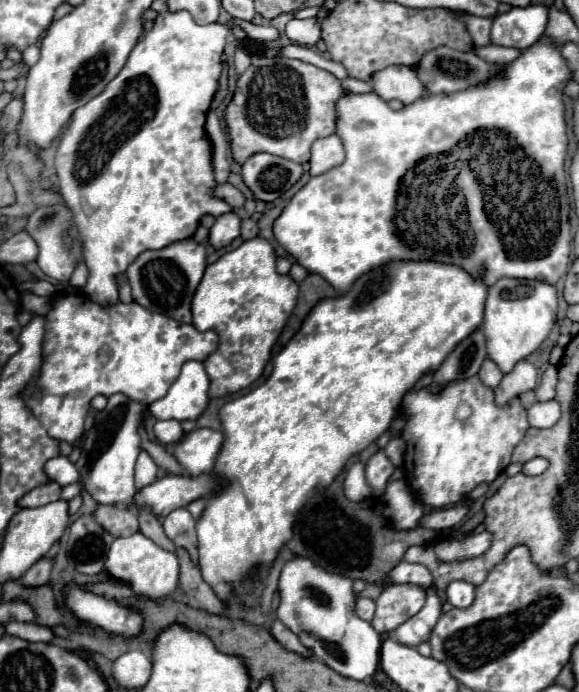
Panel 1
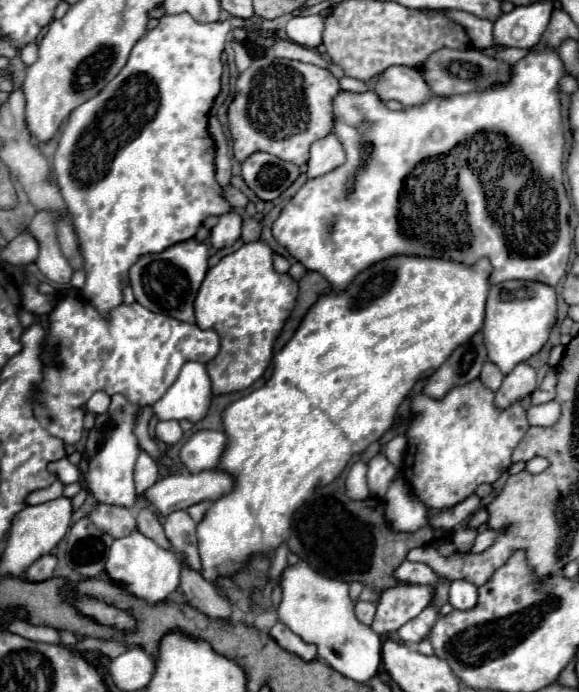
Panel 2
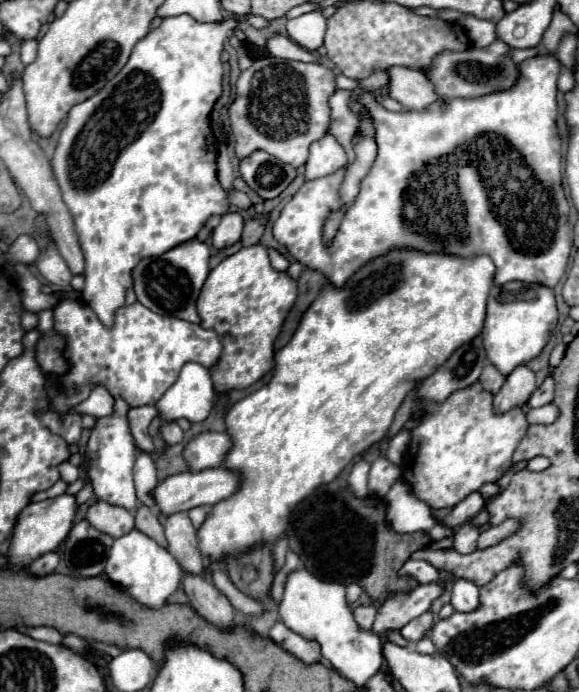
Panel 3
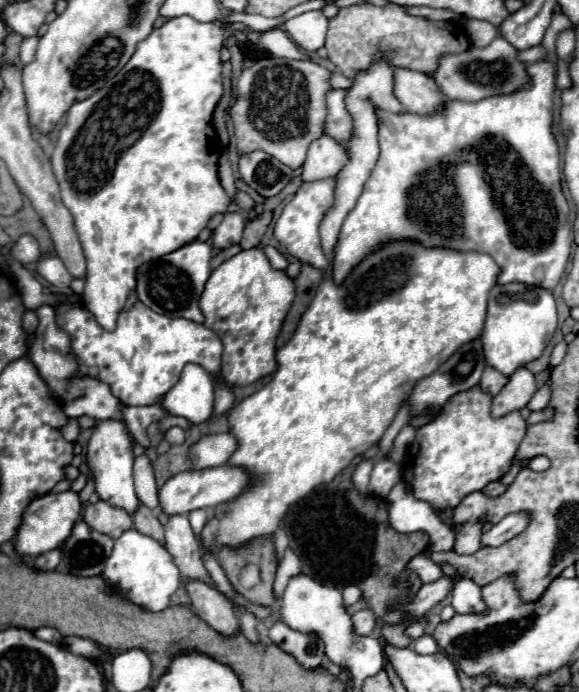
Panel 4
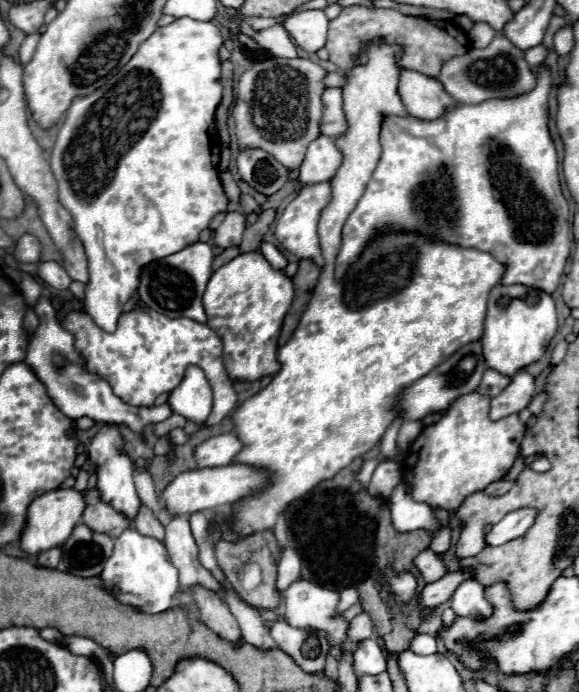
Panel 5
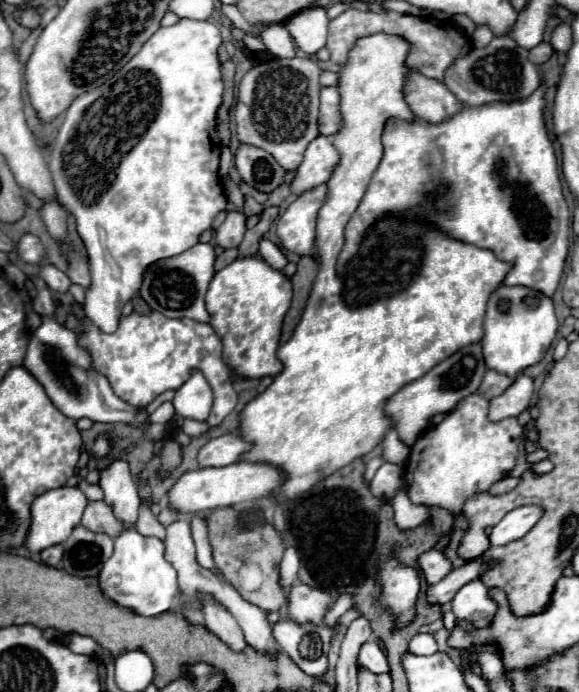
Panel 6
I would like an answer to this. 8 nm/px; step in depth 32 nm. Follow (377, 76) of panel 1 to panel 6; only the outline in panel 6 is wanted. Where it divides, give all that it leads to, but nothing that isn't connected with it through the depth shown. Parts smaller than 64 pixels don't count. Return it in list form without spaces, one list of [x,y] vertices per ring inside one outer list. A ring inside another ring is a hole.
[[[410,70],[404,80],[404,98],[412,114],[420,120],[428,122],[440,122],[452,116],[452,112],[458,112],[462,108],[460,100],[444,88],[442,82],[422,76],[416,70]]]

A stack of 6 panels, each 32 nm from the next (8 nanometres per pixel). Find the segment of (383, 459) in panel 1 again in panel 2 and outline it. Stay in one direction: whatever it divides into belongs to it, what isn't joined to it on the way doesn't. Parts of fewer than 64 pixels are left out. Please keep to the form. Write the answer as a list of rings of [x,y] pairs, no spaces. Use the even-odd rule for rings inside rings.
[[[380,452],[368,462],[368,488],[374,496],[382,498],[390,486],[390,482],[396,478],[398,468],[388,462],[388,458]]]

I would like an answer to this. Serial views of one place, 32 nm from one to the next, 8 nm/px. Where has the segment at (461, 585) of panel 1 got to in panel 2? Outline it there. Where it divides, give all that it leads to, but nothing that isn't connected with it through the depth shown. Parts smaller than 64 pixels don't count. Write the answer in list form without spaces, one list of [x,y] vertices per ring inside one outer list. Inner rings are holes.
[[[454,580],[450,584],[450,604],[458,610],[468,610],[476,604],[478,588],[466,580]]]

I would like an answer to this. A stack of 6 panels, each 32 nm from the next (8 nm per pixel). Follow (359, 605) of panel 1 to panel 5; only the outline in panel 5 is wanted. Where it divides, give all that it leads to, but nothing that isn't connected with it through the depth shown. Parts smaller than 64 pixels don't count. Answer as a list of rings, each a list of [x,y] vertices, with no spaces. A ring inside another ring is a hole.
[[[360,612],[360,614],[354,616],[352,622],[350,622],[346,652],[352,652],[352,648],[358,644],[358,640],[370,638],[370,636],[374,636],[374,624],[372,624],[372,618],[370,618],[368,612]]]

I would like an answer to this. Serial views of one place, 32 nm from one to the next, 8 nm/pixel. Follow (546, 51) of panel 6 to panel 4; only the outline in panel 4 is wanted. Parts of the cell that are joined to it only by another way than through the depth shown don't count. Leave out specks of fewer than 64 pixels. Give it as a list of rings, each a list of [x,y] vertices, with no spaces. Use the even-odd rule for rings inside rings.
[[[534,46],[534,48],[526,48],[518,52],[518,60],[522,62],[538,62],[544,58],[544,48],[542,46]]]

